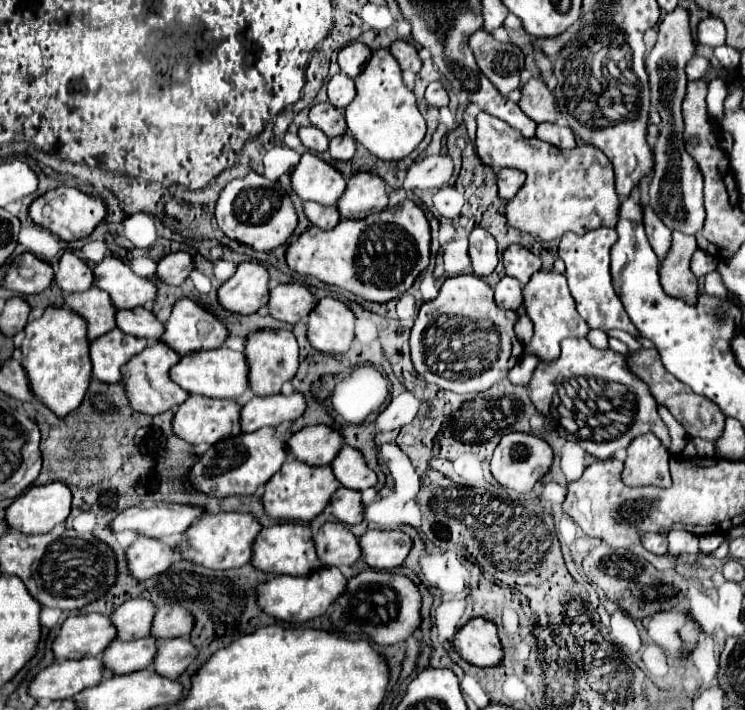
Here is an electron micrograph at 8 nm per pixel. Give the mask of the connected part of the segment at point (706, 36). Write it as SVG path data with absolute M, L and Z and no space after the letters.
M706 17L698 23L698 43L700 45L710 45L710 47L718 47L724 45L726 39L726 29L722 25L722 21L718 21L718 17Z

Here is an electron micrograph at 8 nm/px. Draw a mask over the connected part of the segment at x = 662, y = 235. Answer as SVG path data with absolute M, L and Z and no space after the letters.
M644 207L644 225L646 225L646 235L654 253L660 257L660 261L664 261L666 253L670 251L672 231L658 219L658 215L650 207Z

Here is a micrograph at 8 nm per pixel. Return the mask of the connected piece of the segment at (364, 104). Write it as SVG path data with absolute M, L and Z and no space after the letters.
M378 49L372 53L364 73L354 77L354 83L356 97L344 111L350 135L384 161L404 159L422 141L426 133L426 121L416 107L412 89L404 85L398 61L388 49Z

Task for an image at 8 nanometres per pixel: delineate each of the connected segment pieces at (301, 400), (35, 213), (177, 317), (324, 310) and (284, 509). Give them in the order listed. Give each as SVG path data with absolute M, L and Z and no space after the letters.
M294 391L290 395L278 393L270 397L258 397L254 395L244 407L242 407L242 431L252 433L260 427L278 427L280 423L288 419L298 419L306 411L306 397L300 391Z
M58 187L54 191L44 193L30 205L30 217L38 227L44 227L58 235L62 241L76 241L88 237L108 215L106 203L102 197L92 197L82 193L80 189Z
M182 299L174 303L166 331L160 341L168 343L176 353L186 355L202 349L218 349L230 337L226 325L196 301Z
M324 297L308 315L308 341L324 353L346 353L354 341L354 321L356 315L346 303Z
M288 459L282 469L266 483L264 491L264 507L270 517L276 519L290 519L290 521L310 521L316 515L320 515L326 505L330 503L330 497L338 489L338 479L334 477L330 465L306 465L304 461Z

